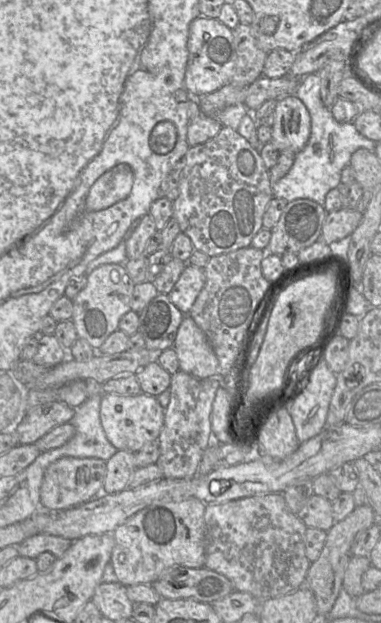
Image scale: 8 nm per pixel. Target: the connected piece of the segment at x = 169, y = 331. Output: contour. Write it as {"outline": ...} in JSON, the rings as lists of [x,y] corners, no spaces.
{"outline":[[[159,293],[138,313],[138,332],[149,350],[173,347],[177,330],[185,316],[168,298]]]}

